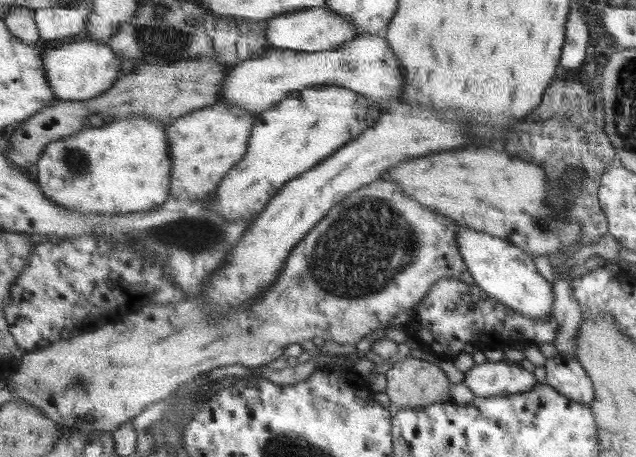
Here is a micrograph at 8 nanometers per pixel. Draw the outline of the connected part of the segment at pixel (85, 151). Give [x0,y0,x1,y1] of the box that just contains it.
[36,115,172,215]

